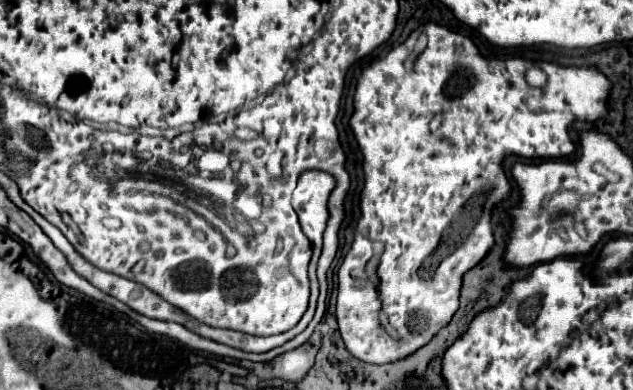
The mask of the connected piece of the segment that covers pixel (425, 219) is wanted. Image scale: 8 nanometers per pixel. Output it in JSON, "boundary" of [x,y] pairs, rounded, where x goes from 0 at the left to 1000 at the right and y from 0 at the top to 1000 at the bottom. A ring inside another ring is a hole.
{"boundary":[[[673,59],[654,74],[638,110],[622,121],[610,146],[588,156],[575,172],[562,233],[559,233],[559,290],[550,310],[562,367],[572,387],[572,433],[575,433],[575,485],[569,500],[569,562],[559,587],[559,623],[547,649],[537,690],[534,690],[534,777],[531,777],[531,818],[534,844],[543,869],[547,895],[569,926],[578,931],[619,931],[629,921],[645,915],[667,885],[673,885],[695,838],[701,838],[711,813],[725,790],[727,736],[730,710],[736,695],[752,685],[780,628],[780,531],[793,521],[806,495],[806,464],[796,438],[796,408],[803,397],[831,403],[831,408],[875,408],[875,403],[897,403],[910,387],[904,362],[904,321],[910,310],[938,315],[961,295],[961,244],[964,244],[964,203],[945,182],[945,172],[891,172],[872,156],[837,156],[825,146],[809,151],[768,151],[749,105],[736,90],[717,85],[692,59]],[[664,90],[673,95],[673,121],[667,136],[657,136],[657,110]],[[837,167],[850,167],[863,182],[866,213],[856,228],[844,228],[828,208],[828,187]]]}

